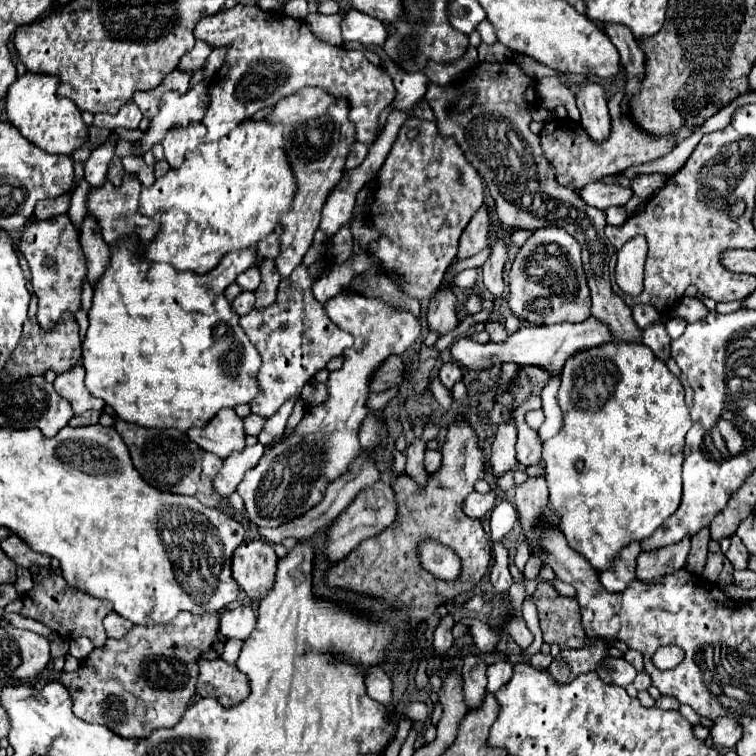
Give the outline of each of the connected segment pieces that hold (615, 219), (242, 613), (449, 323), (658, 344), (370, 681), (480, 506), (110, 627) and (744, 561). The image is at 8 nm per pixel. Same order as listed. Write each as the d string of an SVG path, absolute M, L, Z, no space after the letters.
M610 207L610 209L606 209L606 215L608 215L610 225L622 225L622 221L626 221L624 207Z
M236 607L220 615L220 633L226 639L236 637L244 641L254 631L254 625L256 625L256 617L250 607Z
M450 283L444 285L436 297L432 299L430 307L428 307L428 329L436 331L438 337L450 333L456 325L458 325L458 317L456 317L456 297L450 289Z
M664 323L648 325L648 329L642 331L642 343L648 345L654 351L654 355L662 361L670 357L670 337L664 329Z
M370 667L370 671L364 675L366 679L366 693L374 701L386 705L392 701L392 681L384 673L382 667Z
M492 489L490 493L470 493L466 499L464 499L464 505L462 505L462 511L472 517L472 519L480 519L484 517L490 509L494 509L496 505L496 499L498 499L498 491Z
M114 611L108 613L106 619L104 619L104 629L106 629L106 633L108 633L110 639L120 639L120 637L124 637L124 635L130 631L130 627L132 627L132 623L126 621L124 617L120 617L120 615L114 613Z
M738 535L730 537L730 547L726 551L726 557L734 565L734 569L746 569L748 567L748 551L746 551L746 547Z

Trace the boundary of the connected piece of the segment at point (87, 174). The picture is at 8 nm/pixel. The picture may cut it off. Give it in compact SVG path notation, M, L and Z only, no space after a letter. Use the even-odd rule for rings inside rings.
M106 141L92 151L90 159L84 165L84 179L90 183L90 187L98 187L106 183L106 169L108 169L110 159L114 157L114 147L116 143Z

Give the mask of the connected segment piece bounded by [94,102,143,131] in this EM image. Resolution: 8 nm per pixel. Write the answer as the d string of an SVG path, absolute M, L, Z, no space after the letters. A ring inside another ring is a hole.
M128 102L122 106L116 115L94 115L94 125L96 127L106 127L106 129L116 129L116 127L126 127L126 129L136 129L143 115L134 102Z

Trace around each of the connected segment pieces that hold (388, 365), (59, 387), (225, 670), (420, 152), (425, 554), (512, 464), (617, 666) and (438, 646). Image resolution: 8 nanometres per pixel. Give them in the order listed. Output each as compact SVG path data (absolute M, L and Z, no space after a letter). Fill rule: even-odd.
M398 355L388 357L388 359L374 371L374 375L372 375L372 379L370 379L370 389L372 389L374 393L380 393L380 391L392 387L394 383L400 385L400 383L404 381L404 379L402 379L402 369L404 369L404 365L402 365L402 361L400 361Z
M74 367L62 375L56 377L54 389L72 405L74 415L82 415L84 411L96 409L102 411L104 401L96 399L84 385L84 367Z
M200 659L200 677L196 693L200 697L212 697L222 707L234 707L250 693L248 679L238 671L236 665L228 665L222 659Z
M410 117L402 125L376 179L378 189L370 205L370 221L382 231L382 237L372 243L370 253L402 279L398 287L404 293L416 299L430 297L440 287L444 271L454 259L462 231L484 203L482 179L470 167L454 139L442 137L436 123L426 123L416 117ZM410 129L420 131L414 141L406 139ZM458 169L462 169L462 181L458 179ZM450 211L460 215L458 223L446 219Z
M424 539L420 543L418 555L420 555L422 567L428 573L432 573L434 577L438 577L442 581L458 581L458 577L462 573L462 563L460 563L460 557L452 549L444 547L432 539Z
M512 415L510 423L500 425L496 429L496 437L492 443L492 457L490 457L490 471L494 477L502 477L508 471L520 469L514 445L516 445L516 421Z
M622 657L602 659L600 665L596 667L596 673L602 681L610 685L620 685L620 687L628 687L630 683L634 683L634 677L636 677L636 669Z
M448 613L440 623L438 627L434 629L434 649L438 653L446 653L450 647L452 647L452 627L454 627L454 617Z

